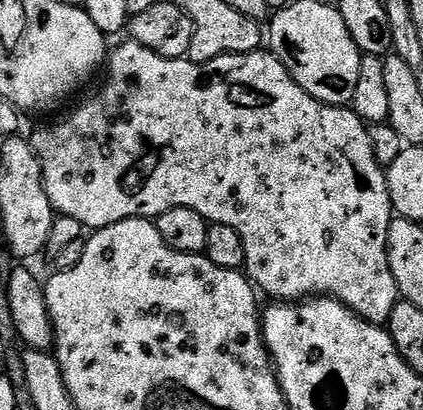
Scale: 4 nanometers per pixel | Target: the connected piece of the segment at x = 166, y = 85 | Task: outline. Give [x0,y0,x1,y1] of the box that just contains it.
[29,39,400,326]

